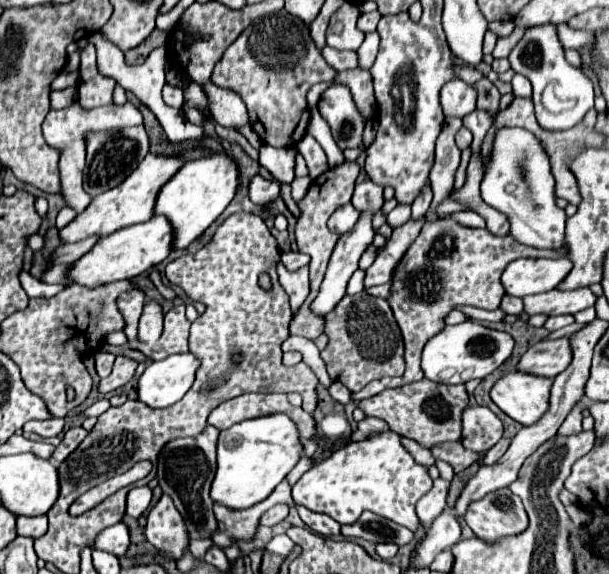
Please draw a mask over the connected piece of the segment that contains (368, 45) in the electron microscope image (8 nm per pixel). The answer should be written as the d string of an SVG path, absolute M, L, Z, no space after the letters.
M378 32L366 33L362 46L357 51L359 68L371 68L378 53L380 37Z

